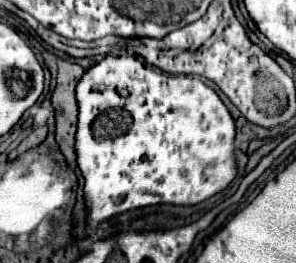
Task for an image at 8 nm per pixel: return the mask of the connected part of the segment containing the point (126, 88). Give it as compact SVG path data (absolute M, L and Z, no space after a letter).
M109 54L78 80L76 102L78 126L74 150L76 164L84 176L84 202L88 210L86 226L100 224L116 214L144 206L200 204L226 190L238 174L234 158L234 120L220 96L198 75L168 74L144 64L135 55Z

